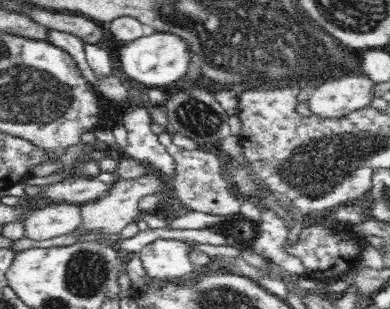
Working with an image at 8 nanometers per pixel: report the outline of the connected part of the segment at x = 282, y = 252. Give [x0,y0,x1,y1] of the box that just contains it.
[250,207,315,277]

